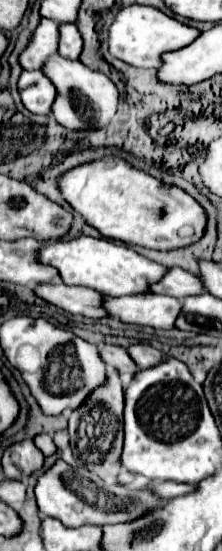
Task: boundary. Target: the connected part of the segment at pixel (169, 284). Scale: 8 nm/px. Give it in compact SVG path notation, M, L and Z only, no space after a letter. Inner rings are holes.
M170 268L160 282L152 284L152 292L184 300L188 296L204 294L206 288L204 288L204 284L200 282L198 276L194 276L194 274L190 274L182 268Z

